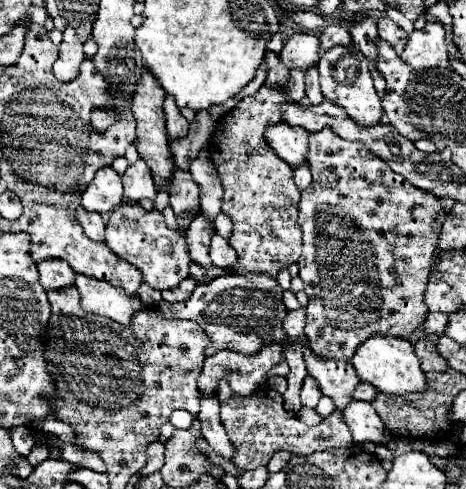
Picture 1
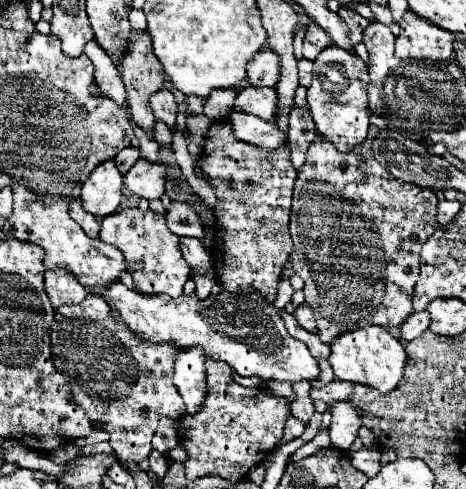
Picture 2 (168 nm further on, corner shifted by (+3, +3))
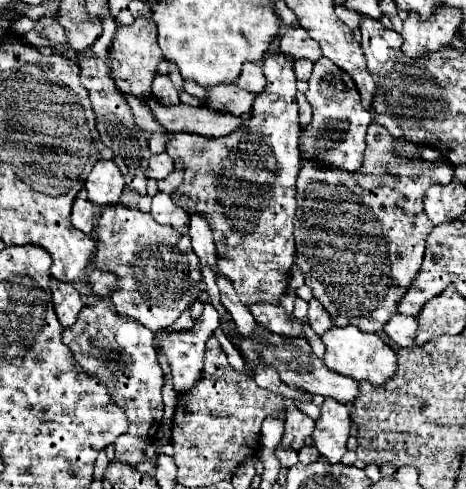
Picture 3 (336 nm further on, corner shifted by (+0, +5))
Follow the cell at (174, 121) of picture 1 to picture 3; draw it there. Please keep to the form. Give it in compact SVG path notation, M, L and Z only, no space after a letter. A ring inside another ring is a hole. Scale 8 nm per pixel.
M158 74L152 82L152 94L164 104L164 106L172 106L172 104L178 104L180 98L178 98L178 92L176 88L172 86L170 78L168 76L162 76Z

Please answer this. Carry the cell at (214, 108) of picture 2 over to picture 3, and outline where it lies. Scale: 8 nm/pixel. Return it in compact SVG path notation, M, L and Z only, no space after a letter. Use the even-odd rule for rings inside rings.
M254 62L244 64L242 72L234 84L252 94L260 94L260 90L264 90L264 74L262 74L260 64L254 64Z

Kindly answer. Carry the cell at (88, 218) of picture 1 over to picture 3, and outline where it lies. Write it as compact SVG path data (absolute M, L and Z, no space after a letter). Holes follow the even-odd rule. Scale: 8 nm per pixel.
M80 190L72 206L72 226L90 234L94 230L94 224L96 224L96 206L92 206L84 190Z

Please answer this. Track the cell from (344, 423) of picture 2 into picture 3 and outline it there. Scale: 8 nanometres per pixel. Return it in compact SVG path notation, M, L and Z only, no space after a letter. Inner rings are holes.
M326 398L320 408L320 418L312 432L312 446L330 464L338 464L346 452L346 440L350 438L350 412L344 404Z

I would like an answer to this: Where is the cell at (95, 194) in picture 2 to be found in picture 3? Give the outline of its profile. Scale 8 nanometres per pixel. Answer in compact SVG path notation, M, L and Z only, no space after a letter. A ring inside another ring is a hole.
M98 160L86 178L88 200L96 206L116 204L124 190L124 180L112 160Z

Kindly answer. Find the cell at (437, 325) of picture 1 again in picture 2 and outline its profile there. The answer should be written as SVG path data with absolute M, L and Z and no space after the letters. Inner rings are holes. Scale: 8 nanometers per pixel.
M411 312L405 324L401 326L403 340L415 340L417 336L421 336L429 328L429 320L429 312Z

